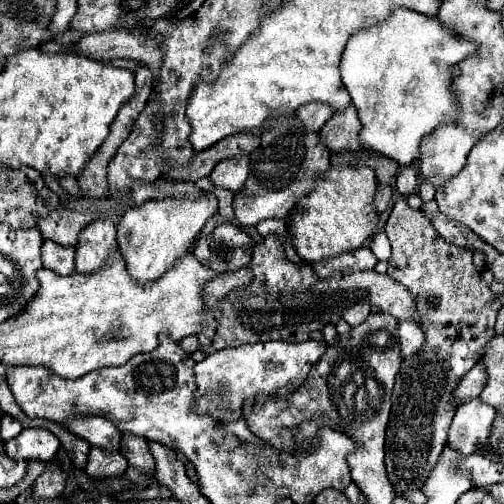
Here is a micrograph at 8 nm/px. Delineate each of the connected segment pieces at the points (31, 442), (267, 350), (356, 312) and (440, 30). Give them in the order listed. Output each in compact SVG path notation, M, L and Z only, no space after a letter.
M25 428L17 438L5 444L5 452L13 460L49 462L59 450L59 440L45 428Z
M257 342L257 344L245 344L239 348L225 348L215 354L209 354L203 362L197 362L193 372L197 378L197 410L213 416L221 422L233 422L241 416L243 402L249 396L257 394L277 394L281 388L295 384L301 386L307 378L309 368L313 362L317 362L327 348L327 342Z
M357 302L357 304L351 306L349 310L345 310L343 320L345 320L349 326L359 326L369 314L371 314L371 306L369 306L367 302Z
M397 8L385 22L359 30L349 38L341 60L341 78L359 112L363 124L361 142L365 148L409 166L419 158L419 146L439 124L455 122L459 116L457 98L453 98L453 68L477 52L477 42L455 36L439 18L427 18L409 8Z

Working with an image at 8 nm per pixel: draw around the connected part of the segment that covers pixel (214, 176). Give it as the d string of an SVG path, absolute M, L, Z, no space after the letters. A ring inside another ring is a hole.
M237 156L237 158L229 158L229 160L219 162L215 166L215 170L211 172L209 180L215 186L237 192L243 186L247 174L249 174L249 156Z

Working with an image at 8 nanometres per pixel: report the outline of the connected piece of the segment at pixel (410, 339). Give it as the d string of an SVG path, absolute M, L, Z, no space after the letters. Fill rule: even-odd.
M399 320L399 346L401 346L403 356L415 354L421 348L423 340L425 340L425 336L423 336L421 328L417 326L417 322Z

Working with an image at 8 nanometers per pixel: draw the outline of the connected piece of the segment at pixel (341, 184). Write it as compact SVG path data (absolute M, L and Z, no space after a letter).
M335 166L315 178L315 188L299 198L289 214L295 252L307 262L319 262L343 252L353 252L373 238L379 214L373 208L377 182L367 166Z

